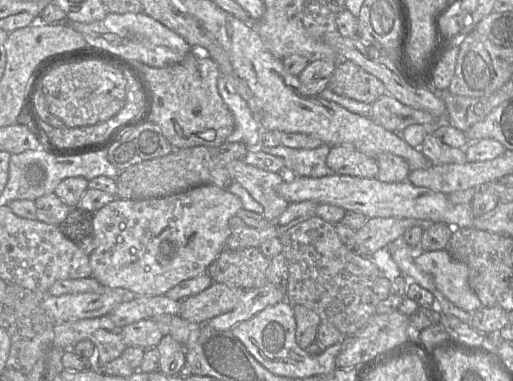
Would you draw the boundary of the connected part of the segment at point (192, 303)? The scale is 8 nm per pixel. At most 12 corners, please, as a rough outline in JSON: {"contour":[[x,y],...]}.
{"contour":[[213,282],[181,301],[198,325],[232,311],[244,290]]}

